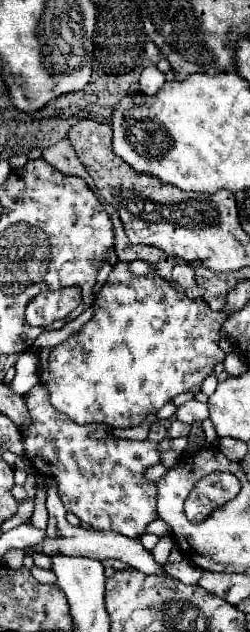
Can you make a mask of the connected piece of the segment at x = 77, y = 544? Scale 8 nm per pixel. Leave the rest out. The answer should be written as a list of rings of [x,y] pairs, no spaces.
[[[47,478],[45,480],[47,484],[47,510],[49,510],[49,526],[47,526],[47,534],[45,534],[45,540],[41,544],[35,544],[31,548],[27,548],[25,552],[29,556],[33,556],[35,552],[39,554],[45,554],[45,556],[55,556],[55,554],[63,554],[63,556],[87,556],[87,558],[95,558],[95,560],[109,560],[109,558],[115,558],[115,560],[123,560],[127,562],[129,566],[133,566],[135,570],[139,572],[145,572],[145,574],[163,574],[163,564],[157,564],[151,556],[151,552],[147,552],[139,540],[135,538],[127,538],[127,536],[121,536],[117,532],[99,532],[99,530],[83,530],[83,528],[77,528],[77,526],[71,526],[67,520],[65,520],[65,506],[61,504],[61,498],[59,498],[59,492],[57,492],[57,482],[53,478]]]

